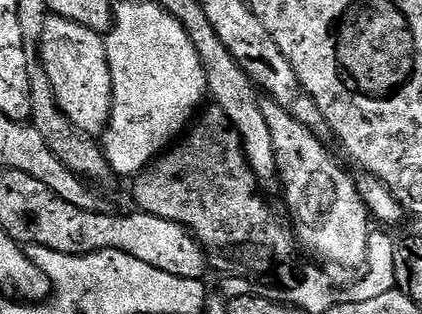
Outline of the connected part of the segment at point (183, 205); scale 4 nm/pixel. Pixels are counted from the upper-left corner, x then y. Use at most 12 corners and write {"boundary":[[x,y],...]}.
{"boundary":[[207,105],[133,182],[223,275],[291,281],[296,235]]}

